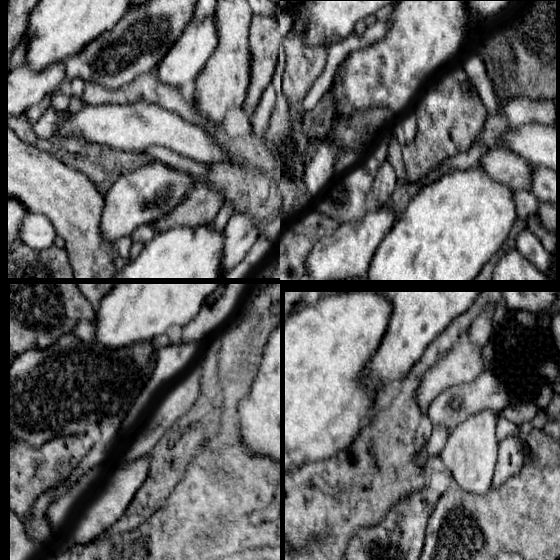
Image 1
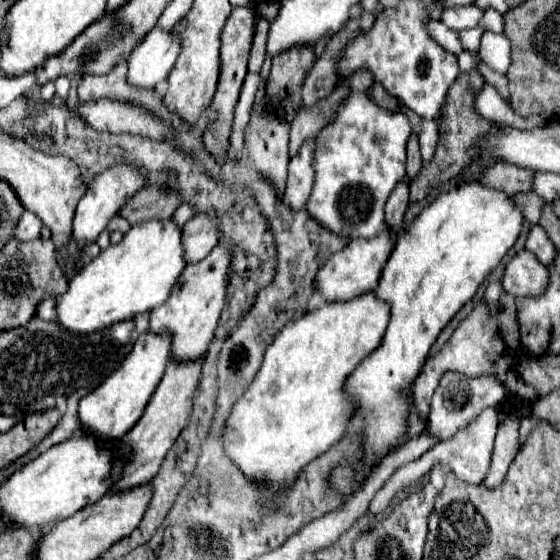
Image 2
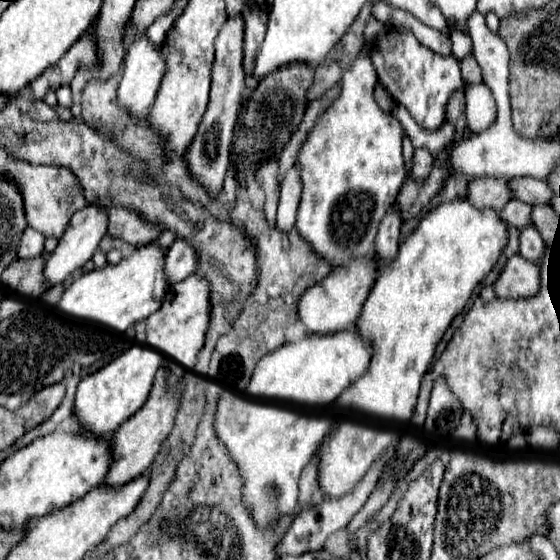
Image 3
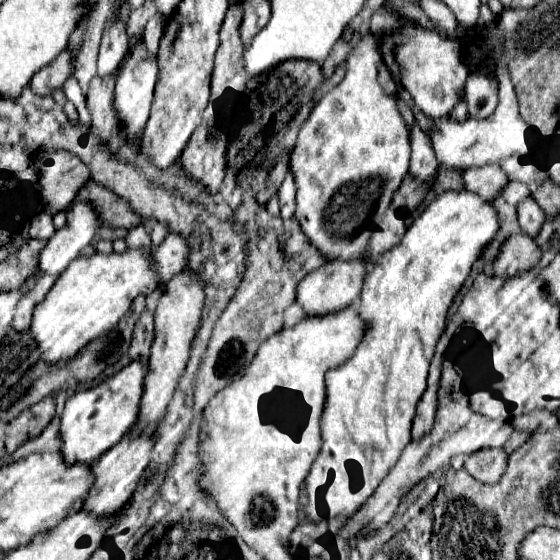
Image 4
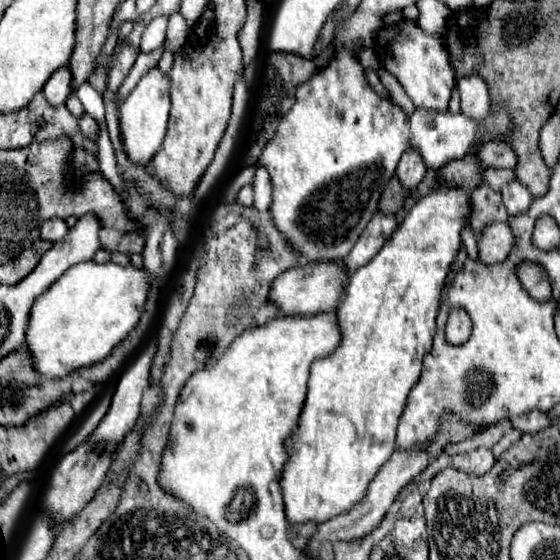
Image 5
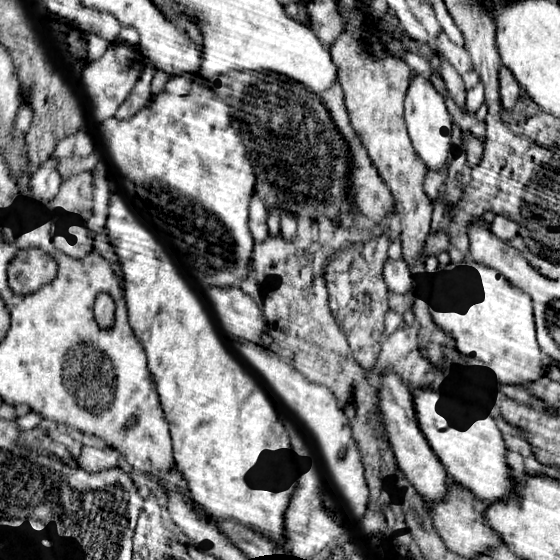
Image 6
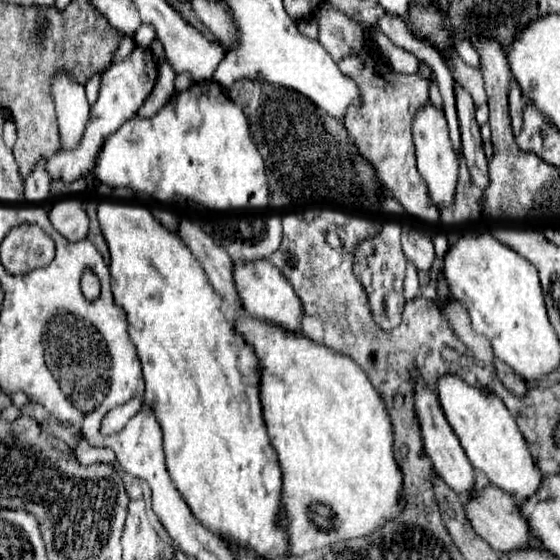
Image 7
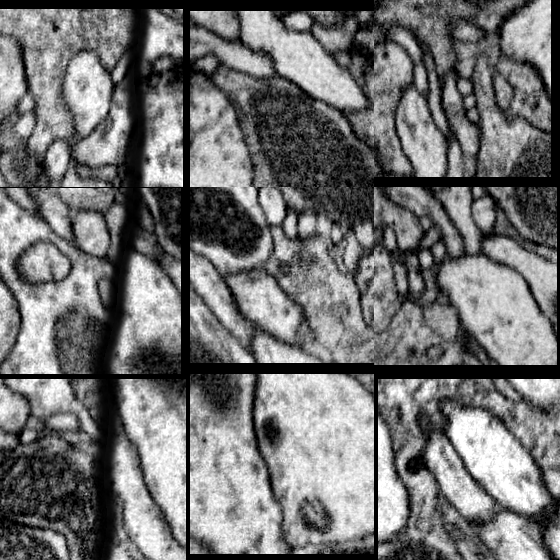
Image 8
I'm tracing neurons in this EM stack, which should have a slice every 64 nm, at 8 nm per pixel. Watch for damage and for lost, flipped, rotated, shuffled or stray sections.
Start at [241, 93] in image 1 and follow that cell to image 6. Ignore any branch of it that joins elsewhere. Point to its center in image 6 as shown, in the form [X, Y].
[373, 83]

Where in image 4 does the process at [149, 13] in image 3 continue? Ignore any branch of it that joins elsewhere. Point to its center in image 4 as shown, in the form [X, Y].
[167, 1]

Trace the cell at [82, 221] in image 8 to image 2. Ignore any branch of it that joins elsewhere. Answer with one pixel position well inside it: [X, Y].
[524, 276]

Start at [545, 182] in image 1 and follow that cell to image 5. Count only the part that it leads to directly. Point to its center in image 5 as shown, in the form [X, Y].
[500, 156]

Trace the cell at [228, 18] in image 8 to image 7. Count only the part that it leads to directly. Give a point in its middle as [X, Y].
[212, 15]

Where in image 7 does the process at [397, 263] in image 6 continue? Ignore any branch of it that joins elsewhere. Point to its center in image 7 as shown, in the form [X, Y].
[417, 249]

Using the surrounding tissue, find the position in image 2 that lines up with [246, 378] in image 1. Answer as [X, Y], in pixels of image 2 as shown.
[250, 387]

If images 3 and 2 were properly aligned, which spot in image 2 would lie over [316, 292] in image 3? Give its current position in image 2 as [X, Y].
[323, 271]

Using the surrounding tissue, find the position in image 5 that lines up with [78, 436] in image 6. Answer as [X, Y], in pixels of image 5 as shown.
[487, 440]

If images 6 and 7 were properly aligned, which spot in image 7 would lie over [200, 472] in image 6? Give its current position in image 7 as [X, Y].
[187, 471]

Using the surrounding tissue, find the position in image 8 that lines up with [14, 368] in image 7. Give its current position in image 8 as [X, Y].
[40, 392]

